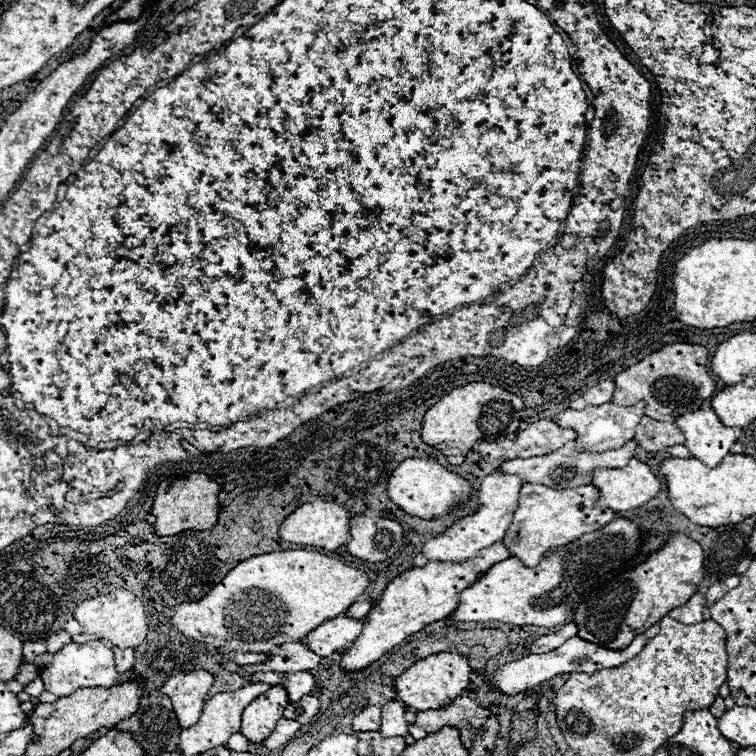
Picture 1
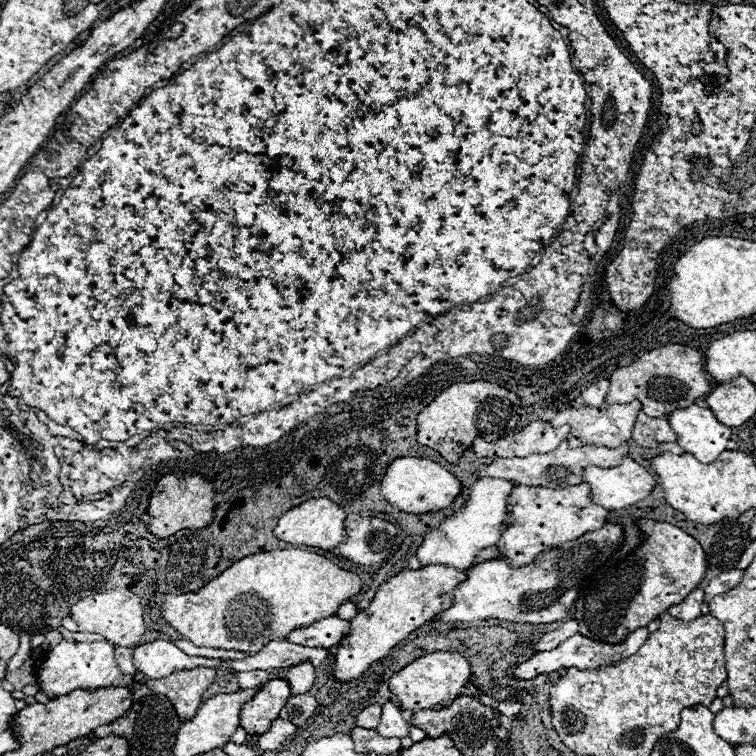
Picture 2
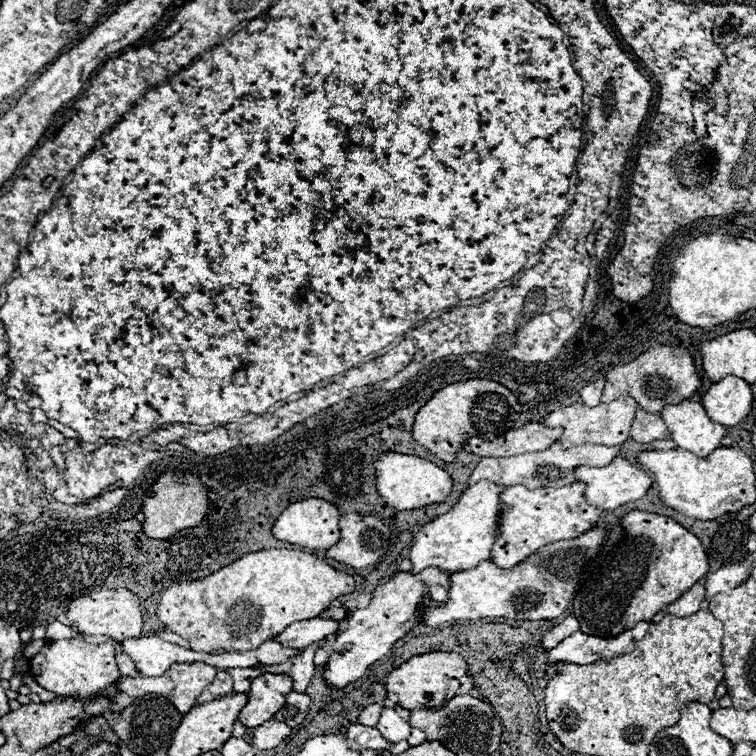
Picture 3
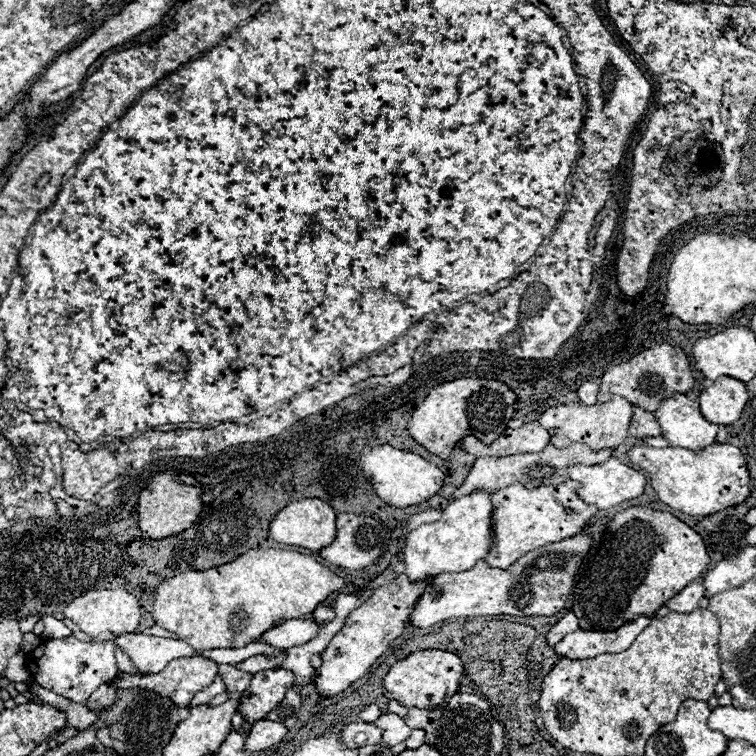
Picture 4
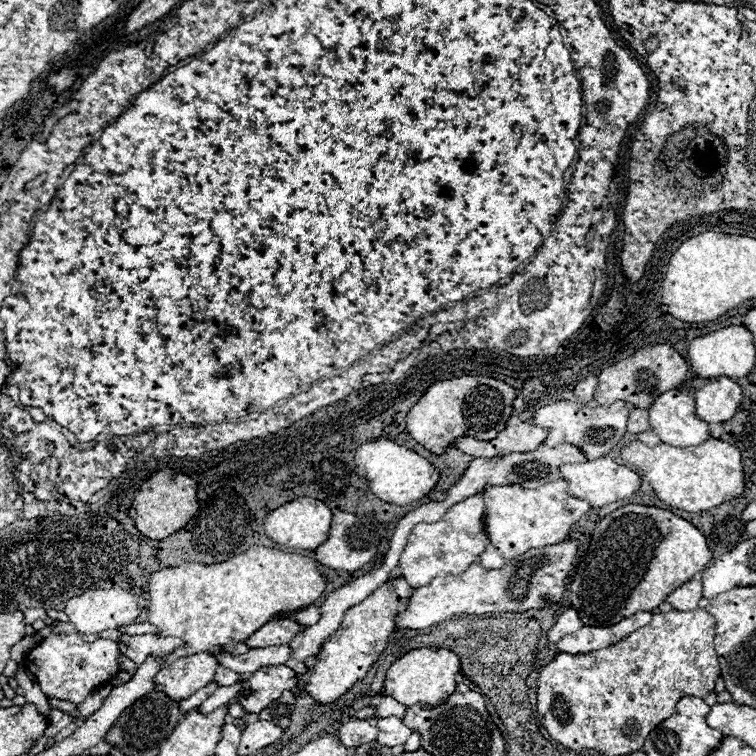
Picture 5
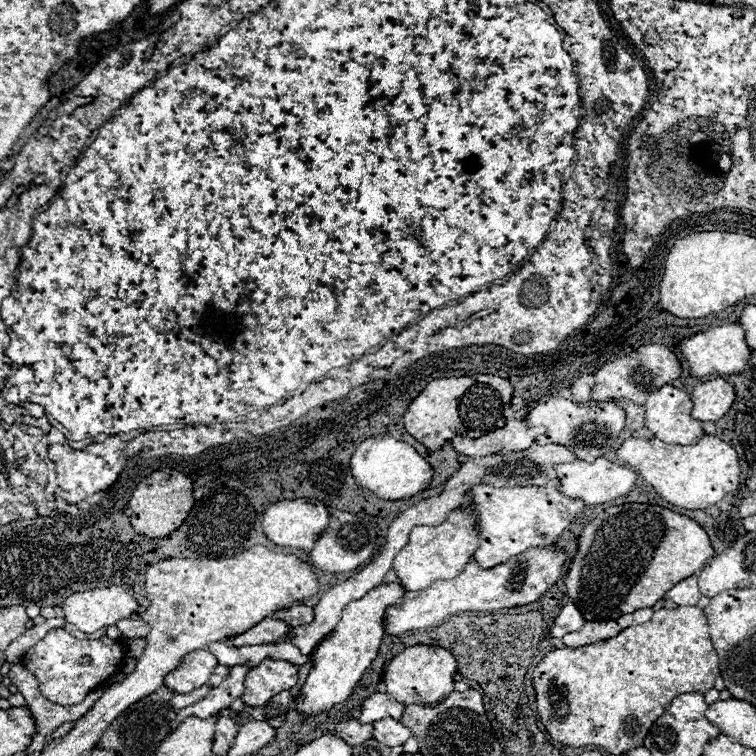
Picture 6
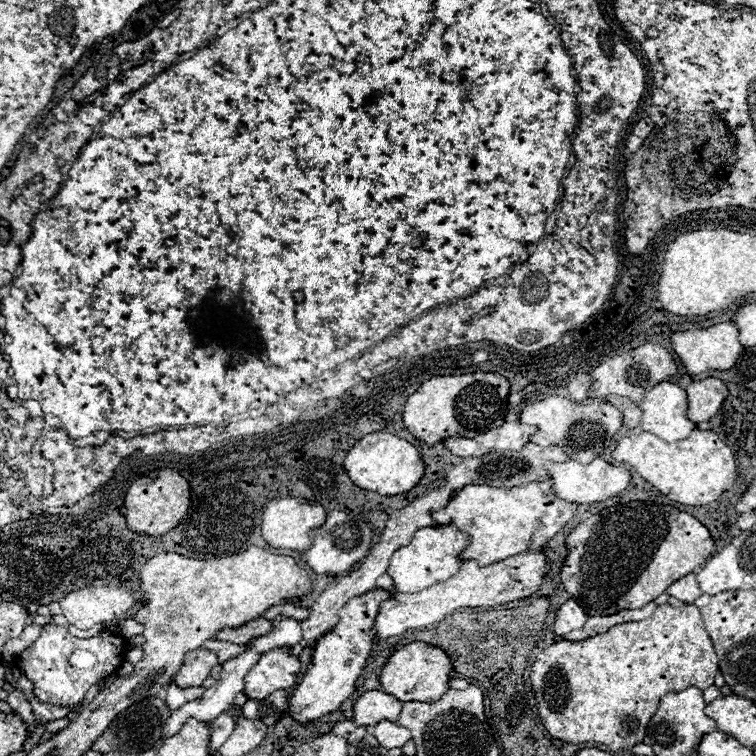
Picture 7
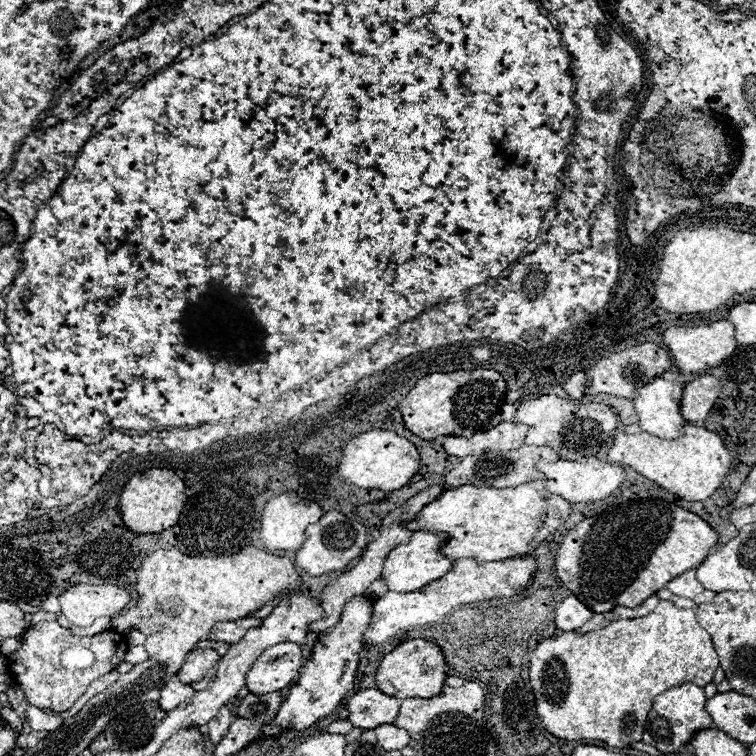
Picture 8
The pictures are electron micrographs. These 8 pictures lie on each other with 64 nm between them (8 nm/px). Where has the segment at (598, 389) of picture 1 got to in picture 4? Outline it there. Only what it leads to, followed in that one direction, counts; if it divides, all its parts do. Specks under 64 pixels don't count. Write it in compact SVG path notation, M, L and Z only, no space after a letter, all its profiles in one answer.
M598 378L586 380L584 384L580 384L580 388L576 390L576 394L578 394L578 398L580 398L580 400L582 400L584 404L592 406L592 404L596 404L596 394L598 394L598 386L600 386L600 380L598 380Z

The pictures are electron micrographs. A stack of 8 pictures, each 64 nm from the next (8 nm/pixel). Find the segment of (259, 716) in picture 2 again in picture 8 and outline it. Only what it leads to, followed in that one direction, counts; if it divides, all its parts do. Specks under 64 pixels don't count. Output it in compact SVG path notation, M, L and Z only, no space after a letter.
M280 642L264 650L246 674L250 692L262 696L292 684L302 668L302 648L296 642Z

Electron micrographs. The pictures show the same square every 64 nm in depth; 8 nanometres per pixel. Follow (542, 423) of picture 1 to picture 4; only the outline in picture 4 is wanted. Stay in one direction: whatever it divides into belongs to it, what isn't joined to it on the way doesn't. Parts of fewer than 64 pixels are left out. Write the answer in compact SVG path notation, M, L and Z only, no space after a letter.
M538 422L522 424L520 428L508 428L498 440L492 444L482 444L478 438L468 436L462 444L458 444L462 450L474 456L510 456L510 454L524 454L524 452L540 452L548 444L554 430L546 430Z

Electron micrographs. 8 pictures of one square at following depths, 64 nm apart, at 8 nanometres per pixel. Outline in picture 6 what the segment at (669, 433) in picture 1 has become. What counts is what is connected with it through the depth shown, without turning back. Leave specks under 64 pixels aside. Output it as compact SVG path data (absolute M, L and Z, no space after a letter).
M625 398L616 399L615 402L626 410L626 428L636 430L636 428L642 426L642 422L644 422L644 410L642 410L642 406L636 406L634 402L630 402L630 400Z

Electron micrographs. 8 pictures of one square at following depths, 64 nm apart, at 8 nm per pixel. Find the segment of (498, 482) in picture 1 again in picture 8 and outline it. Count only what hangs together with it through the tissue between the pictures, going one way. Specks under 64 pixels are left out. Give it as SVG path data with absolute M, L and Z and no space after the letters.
M414 532L408 544L400 544L390 554L386 556L384 568L382 568L382 580L386 582L390 592L414 592L426 586L432 580L440 580L446 570L450 570L452 560L442 558L438 554L438 546L444 540L442 534L432 534L432 532Z

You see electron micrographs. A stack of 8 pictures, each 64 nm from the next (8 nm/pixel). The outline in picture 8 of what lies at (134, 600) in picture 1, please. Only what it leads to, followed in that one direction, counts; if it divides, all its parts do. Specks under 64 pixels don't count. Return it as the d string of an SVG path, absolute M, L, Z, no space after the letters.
M76 584L60 594L58 600L62 616L80 628L90 626L100 616L116 616L130 604L128 592L112 584Z

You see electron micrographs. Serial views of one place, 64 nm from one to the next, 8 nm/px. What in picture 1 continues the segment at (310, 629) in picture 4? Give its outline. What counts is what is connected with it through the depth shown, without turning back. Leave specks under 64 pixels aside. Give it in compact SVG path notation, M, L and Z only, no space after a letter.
M334 618L330 622L322 622L322 626L316 626L300 642L310 646L310 650L318 652L320 656L330 656L346 648L350 642L354 642L360 632L362 632L362 624L358 620Z

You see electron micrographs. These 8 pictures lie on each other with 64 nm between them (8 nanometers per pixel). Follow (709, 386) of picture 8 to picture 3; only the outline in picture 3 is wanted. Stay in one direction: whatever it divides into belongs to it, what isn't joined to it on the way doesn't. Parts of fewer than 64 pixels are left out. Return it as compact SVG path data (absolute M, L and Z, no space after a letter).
M726 376L712 382L708 392L702 396L702 406L708 410L708 418L722 426L736 426L752 410L752 390L736 376Z

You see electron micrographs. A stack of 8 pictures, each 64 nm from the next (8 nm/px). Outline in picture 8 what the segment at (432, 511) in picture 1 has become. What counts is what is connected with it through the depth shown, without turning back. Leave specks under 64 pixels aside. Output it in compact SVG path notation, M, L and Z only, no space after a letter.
M368 430L360 436L350 438L342 446L342 458L338 464L338 474L360 488L378 488L384 492L398 490L410 482L410 478L420 468L420 454L410 440L398 436L390 430Z

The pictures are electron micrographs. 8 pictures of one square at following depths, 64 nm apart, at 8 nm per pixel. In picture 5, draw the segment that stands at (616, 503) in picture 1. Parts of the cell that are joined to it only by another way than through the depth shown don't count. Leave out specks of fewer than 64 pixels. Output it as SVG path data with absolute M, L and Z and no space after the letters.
M602 456L594 462L582 462L582 464L562 464L560 466L562 478L568 482L568 494L580 500L586 500L590 506L606 506L616 500L632 496L640 488L640 476L630 470L628 466L616 464L612 458Z

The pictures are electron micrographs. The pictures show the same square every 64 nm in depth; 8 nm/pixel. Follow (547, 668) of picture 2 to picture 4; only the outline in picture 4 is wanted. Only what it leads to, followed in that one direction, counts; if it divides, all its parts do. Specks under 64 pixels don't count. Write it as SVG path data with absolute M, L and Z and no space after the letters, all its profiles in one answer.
M638 616L634 622L626 622L614 632L576 630L558 642L554 650L556 654L572 660L586 660L604 652L622 652L646 626L650 626L650 616Z

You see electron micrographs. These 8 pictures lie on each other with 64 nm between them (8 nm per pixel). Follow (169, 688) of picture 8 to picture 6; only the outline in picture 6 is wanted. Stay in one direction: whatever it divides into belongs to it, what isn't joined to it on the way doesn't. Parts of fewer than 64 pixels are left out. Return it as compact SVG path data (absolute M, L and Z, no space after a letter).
M202 686L202 688L198 688L198 690L190 692L190 694L178 694L178 692L172 692L170 704L174 706L174 710L182 710L182 708L186 708L186 706L190 706L190 704L202 700L208 692L210 692L210 686Z

